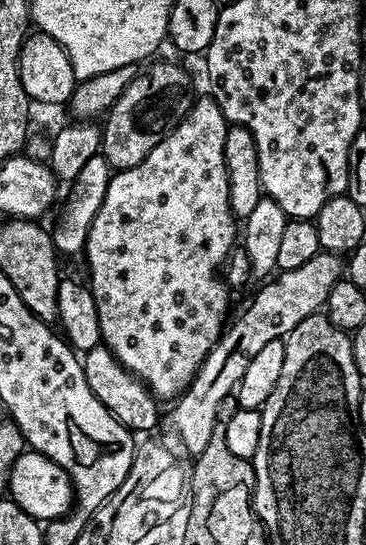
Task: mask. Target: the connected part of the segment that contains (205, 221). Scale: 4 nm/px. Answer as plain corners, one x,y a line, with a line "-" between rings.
203,95
191,104
190,110
186,112
186,118
173,129
163,141
136,167
131,169
119,169
111,176
107,184
107,193
104,201
92,220
91,229
88,231
84,258
90,264
90,277
88,284
92,295
96,299
96,315
100,315
100,331
106,348
111,349
116,359
129,373
134,374
142,380
143,385
154,394
155,398
170,397
174,399
181,394
182,390
190,384
202,361
210,353
210,349
224,332
226,321
226,308
230,305
231,290
228,288
223,277
223,269
230,256
231,250
236,245
236,218
230,206
228,195
228,171
224,163
224,135
228,122
226,116
220,111
214,98

